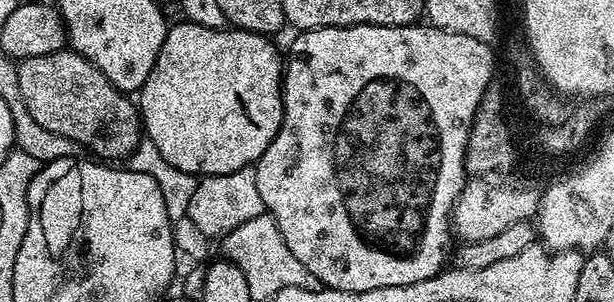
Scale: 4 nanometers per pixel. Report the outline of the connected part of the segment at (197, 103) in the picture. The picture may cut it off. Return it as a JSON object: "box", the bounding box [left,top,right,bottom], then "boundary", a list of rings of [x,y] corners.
{"box":[139,22,285,178],"boundary":[[[184,22],[173,24],[165,36],[163,46],[157,55],[155,66],[141,87],[139,93],[139,115],[143,125],[143,132],[150,142],[155,144],[159,154],[163,154],[166,162],[175,170],[186,171],[198,178],[206,176],[226,176],[240,168],[256,165],[257,159],[267,150],[267,146],[275,138],[281,128],[281,119],[285,113],[285,98],[283,95],[283,56],[277,53],[277,48],[272,44],[268,35],[259,32],[249,32],[246,28],[226,26],[224,28],[208,28],[202,24]]]}

